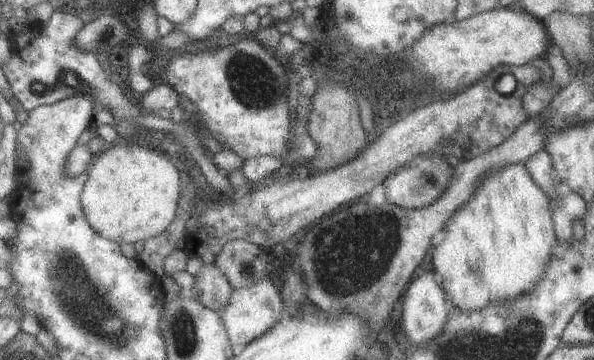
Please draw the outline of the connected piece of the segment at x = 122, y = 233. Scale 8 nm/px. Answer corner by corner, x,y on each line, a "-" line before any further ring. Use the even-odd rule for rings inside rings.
115,141
106,146
104,152
92,157
85,170
85,183
80,194
84,218
96,234
118,244
134,244
163,233
172,222
178,206
180,175
168,160
168,154
139,146
134,141

